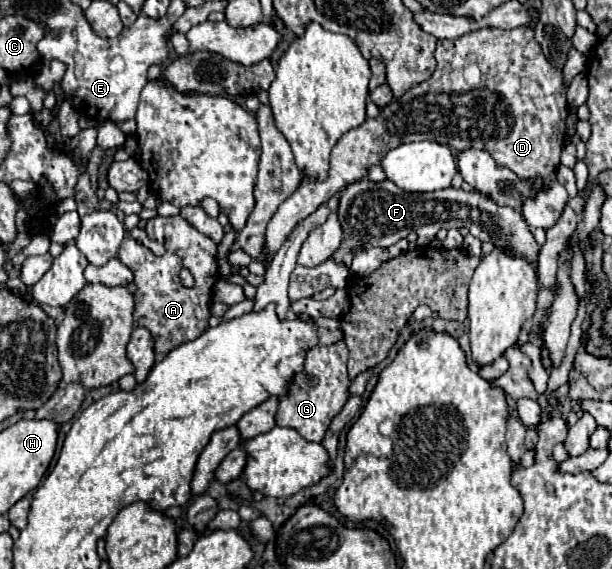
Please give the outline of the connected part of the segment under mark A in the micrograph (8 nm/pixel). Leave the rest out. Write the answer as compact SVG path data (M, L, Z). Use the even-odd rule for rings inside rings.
M180 215L150 219L148 235L164 243L166 253L162 257L156 257L148 247L126 235L118 249L118 259L132 269L134 283L138 287L134 293L134 323L138 327L146 327L152 333L156 359L162 359L170 349L184 341L196 339L208 327L212 287L218 281L220 273L216 261L216 243L190 227L190 223L186 223L186 219L182 219ZM182 267L186 267L194 275L194 289L186 289L180 285L178 273Z

